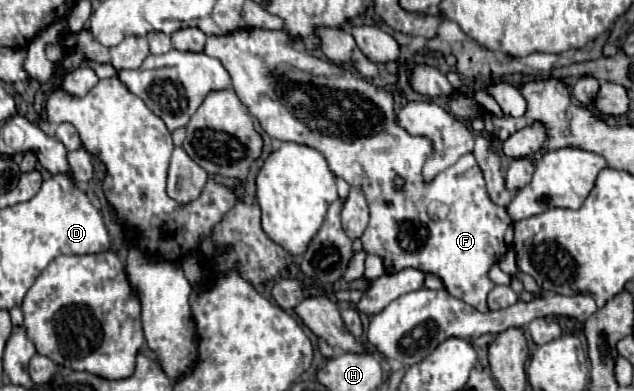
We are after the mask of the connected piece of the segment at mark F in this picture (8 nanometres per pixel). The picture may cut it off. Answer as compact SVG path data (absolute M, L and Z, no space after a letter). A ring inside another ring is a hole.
M240 28L230 34L210 36L206 40L204 52L224 62L224 68L232 76L232 88L268 136L282 142L298 142L320 150L326 156L330 170L338 178L362 190L368 200L370 222L360 240L364 244L364 252L376 254L384 260L386 272L400 272L404 268L418 268L422 272L430 272L444 282L444 288L454 298L468 302L480 312L488 310L486 296L494 288L494 282L488 278L488 270L508 252L511 239L506 232L510 228L513 230L514 221L504 206L498 206L490 200L482 170L472 154L464 154L454 166L436 174L434 180L422 182L422 166L432 156L434 146L430 138L410 136L402 126L398 126L394 112L394 96L382 88L376 88L372 82L354 76L350 70L344 70L330 62L322 62L318 66L340 70L338 76L314 76L298 68L302 64L304 68L314 68L314 60L318 58L308 56L298 46L292 46L290 38L280 30L274 32L262 28ZM396 178L404 180L402 188L396 188Z

